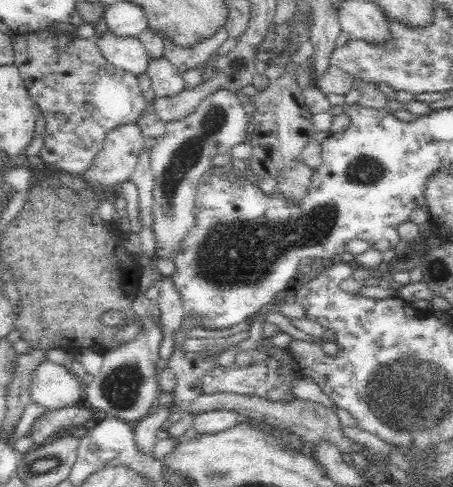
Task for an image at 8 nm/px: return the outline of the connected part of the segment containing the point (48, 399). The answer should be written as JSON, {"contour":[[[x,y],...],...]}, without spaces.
{"contour":[[[44,361],[36,367],[31,382],[31,402],[48,410],[73,406],[84,396],[85,382],[77,378],[69,365]]]}

